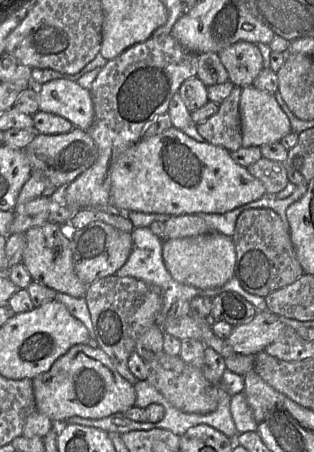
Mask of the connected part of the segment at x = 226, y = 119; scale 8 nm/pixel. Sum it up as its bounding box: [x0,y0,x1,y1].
[196,86,242,152]

